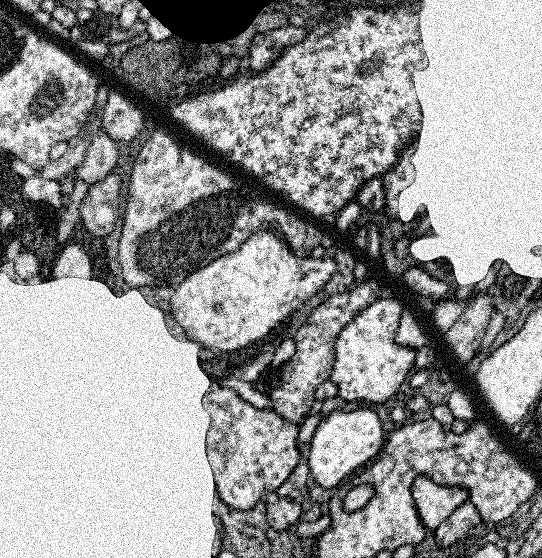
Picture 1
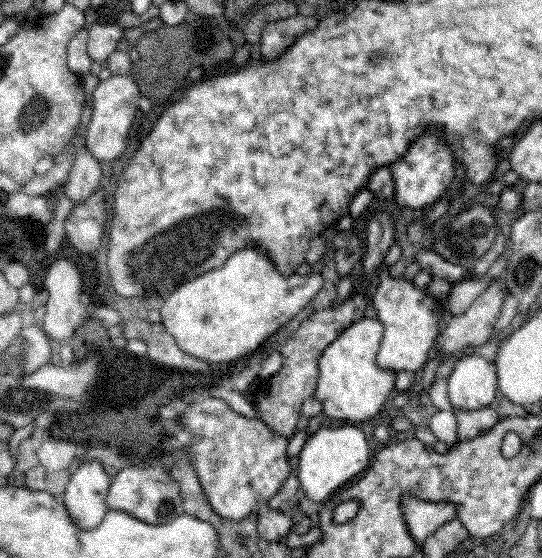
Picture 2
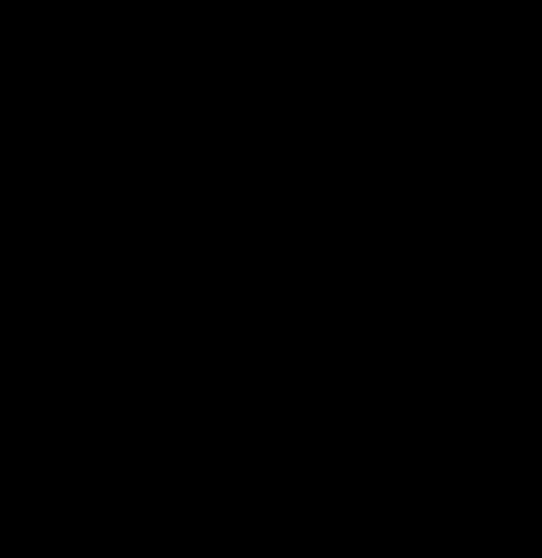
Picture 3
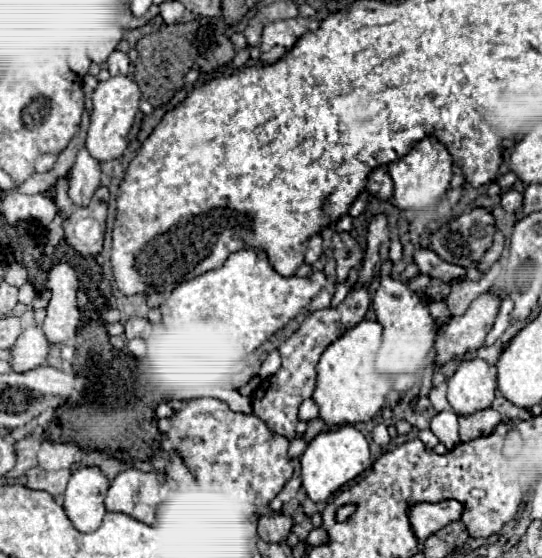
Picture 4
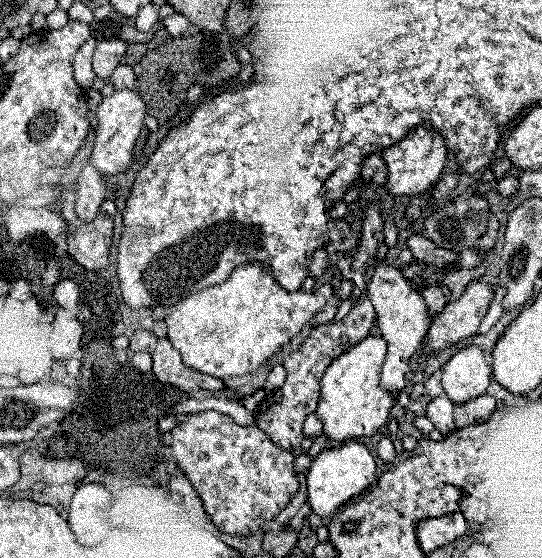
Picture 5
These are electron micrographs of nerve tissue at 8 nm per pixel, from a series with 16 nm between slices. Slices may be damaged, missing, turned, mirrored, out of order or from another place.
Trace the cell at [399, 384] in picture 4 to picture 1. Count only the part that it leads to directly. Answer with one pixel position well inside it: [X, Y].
[425, 359]

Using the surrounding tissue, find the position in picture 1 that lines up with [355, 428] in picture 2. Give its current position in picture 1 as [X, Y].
[370, 411]

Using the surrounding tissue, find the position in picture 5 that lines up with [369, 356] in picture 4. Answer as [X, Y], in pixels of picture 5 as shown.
[374, 370]

